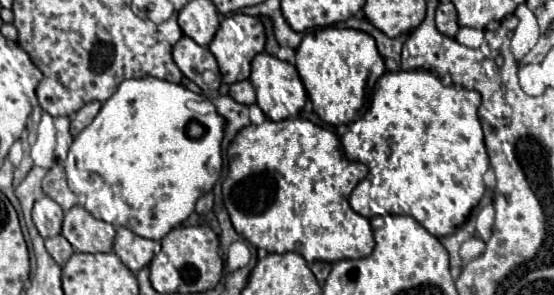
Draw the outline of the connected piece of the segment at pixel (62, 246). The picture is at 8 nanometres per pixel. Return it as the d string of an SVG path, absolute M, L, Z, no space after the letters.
M62 235L48 237L48 239L46 239L46 249L48 249L48 253L52 255L52 259L54 259L58 265L64 265L64 263L72 257L72 253L74 253L72 245L70 245Z

